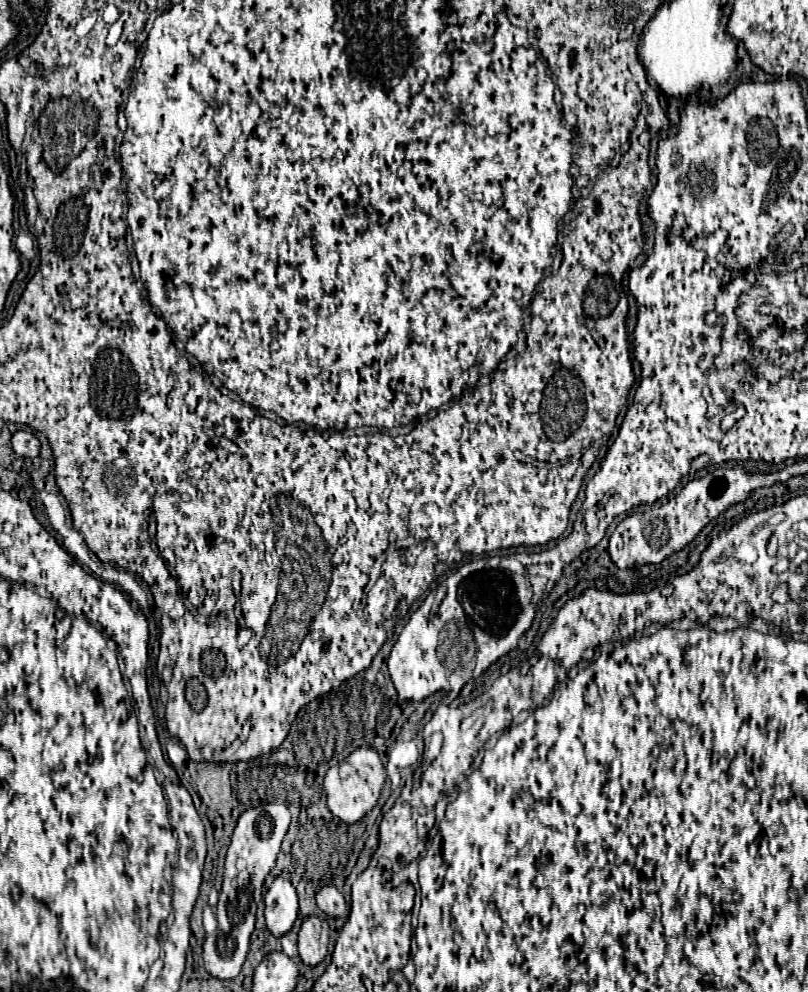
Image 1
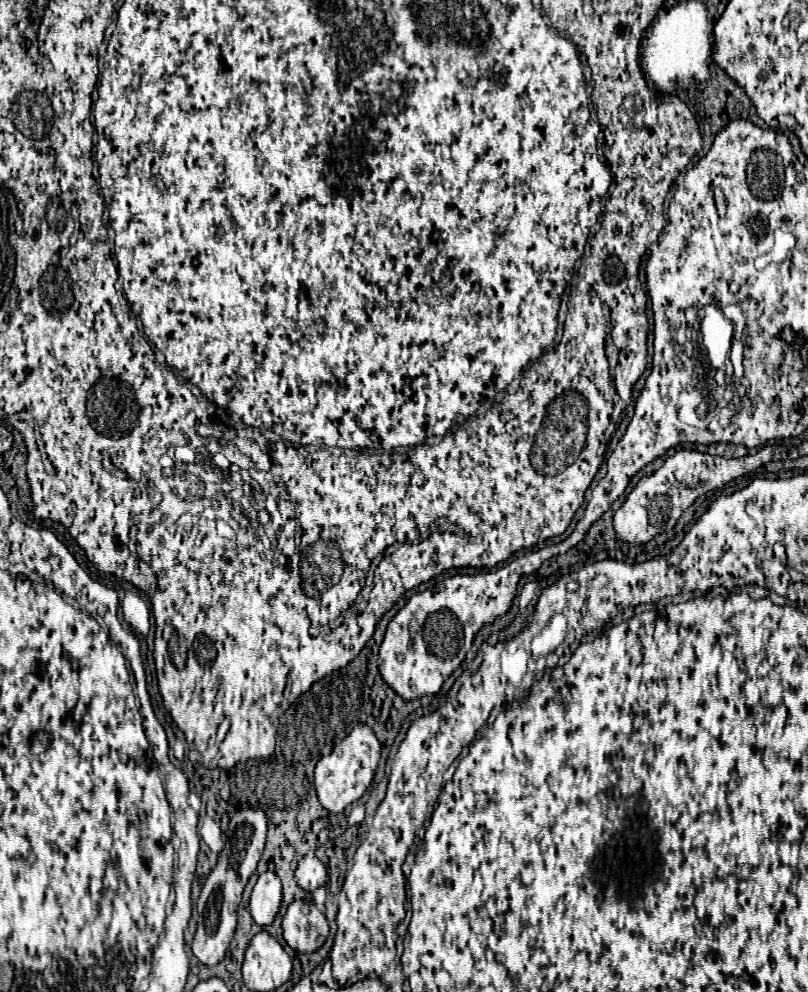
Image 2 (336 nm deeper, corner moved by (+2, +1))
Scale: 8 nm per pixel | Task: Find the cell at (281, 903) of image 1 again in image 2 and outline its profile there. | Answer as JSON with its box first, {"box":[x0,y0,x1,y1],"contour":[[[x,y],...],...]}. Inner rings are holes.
{"box":[249,872,281,926],"contour":[[[263,872],[251,892],[249,912],[259,926],[267,926],[275,920],[281,906],[281,880],[275,872]]]}

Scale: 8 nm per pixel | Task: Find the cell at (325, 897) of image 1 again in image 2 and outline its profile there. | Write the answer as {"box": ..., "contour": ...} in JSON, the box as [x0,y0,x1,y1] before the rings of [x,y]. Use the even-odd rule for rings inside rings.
{"box":[295,852,327,890],"contour":[[[309,852],[307,856],[303,856],[297,864],[295,870],[295,882],[303,888],[303,890],[315,890],[317,886],[323,886],[327,882],[327,870],[325,866],[317,860],[317,856],[313,852]]]}

